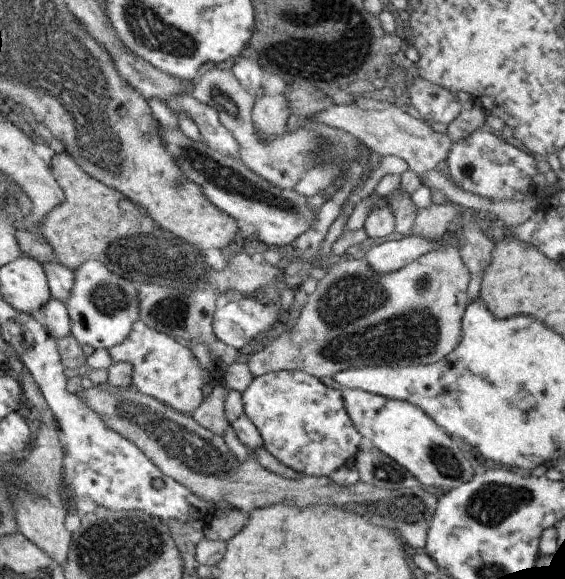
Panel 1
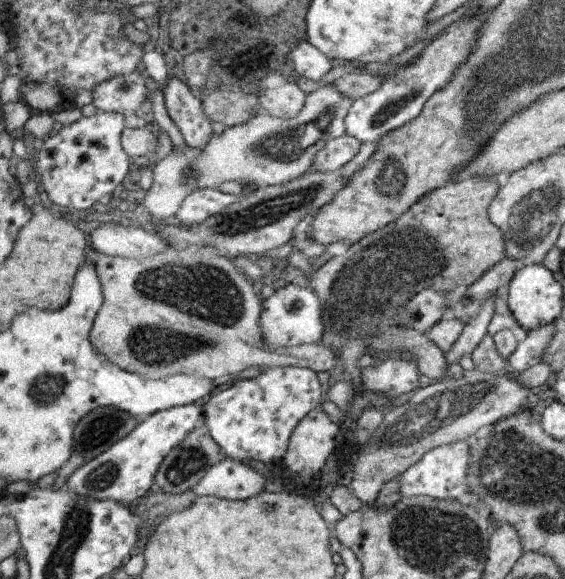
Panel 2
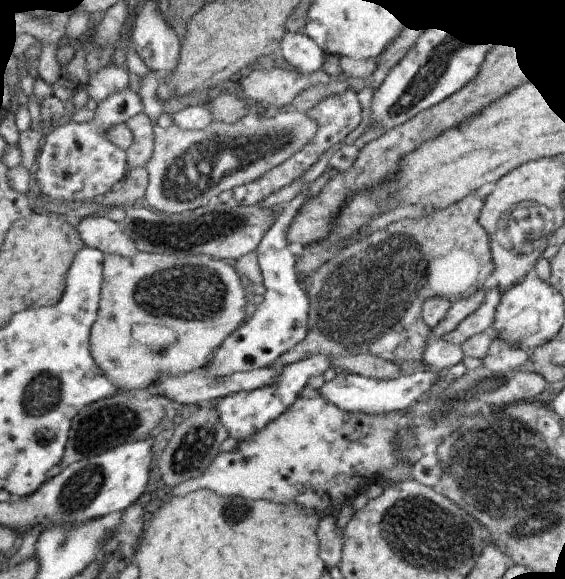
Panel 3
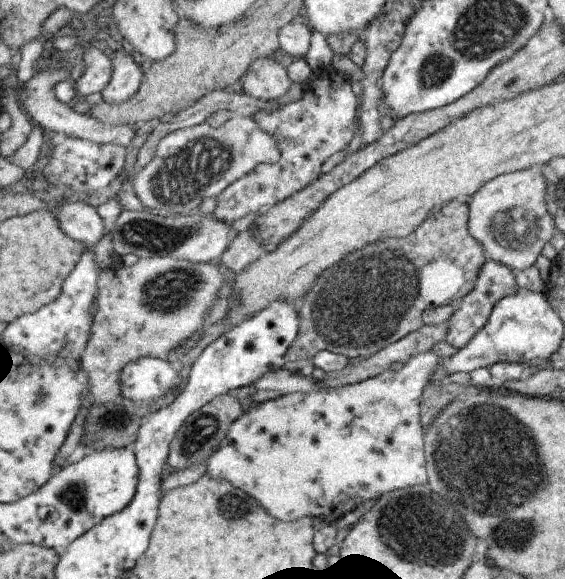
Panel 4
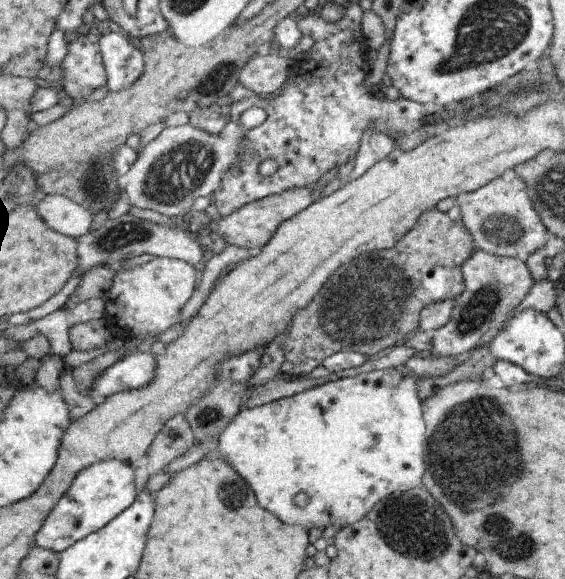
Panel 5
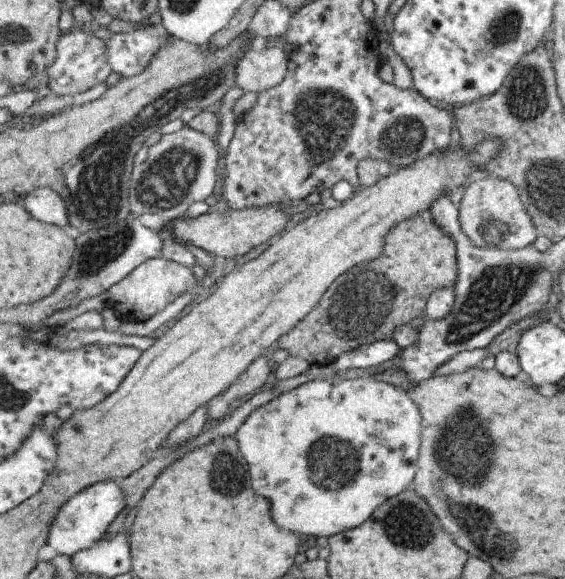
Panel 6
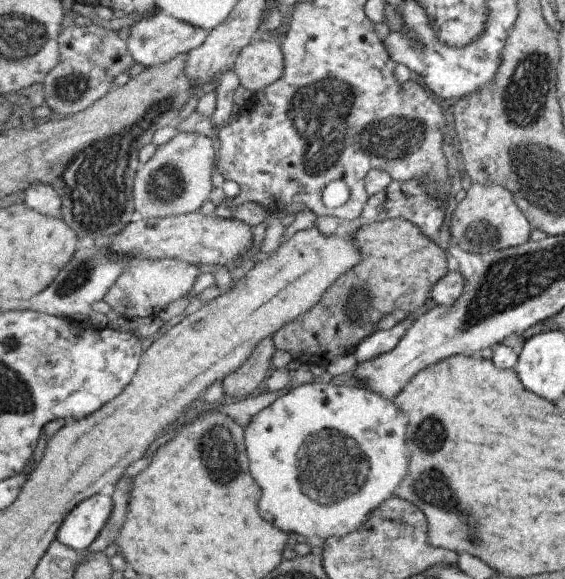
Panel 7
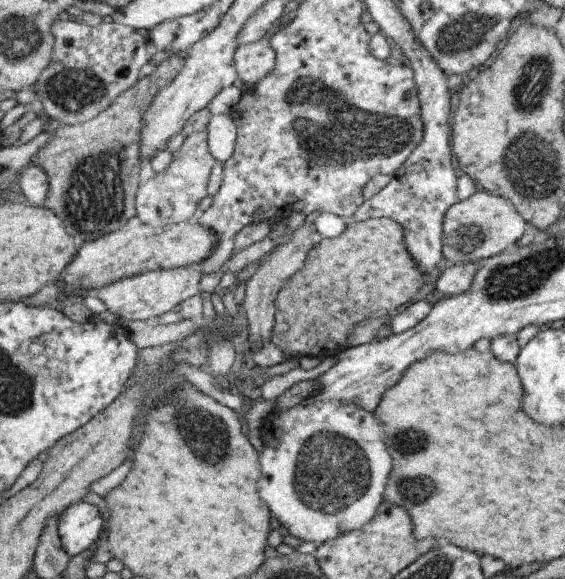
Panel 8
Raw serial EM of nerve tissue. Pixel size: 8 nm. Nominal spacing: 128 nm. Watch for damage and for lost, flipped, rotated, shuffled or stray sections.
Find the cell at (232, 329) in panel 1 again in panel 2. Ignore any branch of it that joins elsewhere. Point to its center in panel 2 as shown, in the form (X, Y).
(295, 317)

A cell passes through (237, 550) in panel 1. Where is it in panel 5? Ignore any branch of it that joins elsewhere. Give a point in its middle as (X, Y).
(212, 543)

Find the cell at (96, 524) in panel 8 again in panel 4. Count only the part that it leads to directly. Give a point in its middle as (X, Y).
(91, 488)

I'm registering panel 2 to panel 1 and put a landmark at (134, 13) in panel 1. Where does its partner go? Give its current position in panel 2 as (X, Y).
(430, 13)

